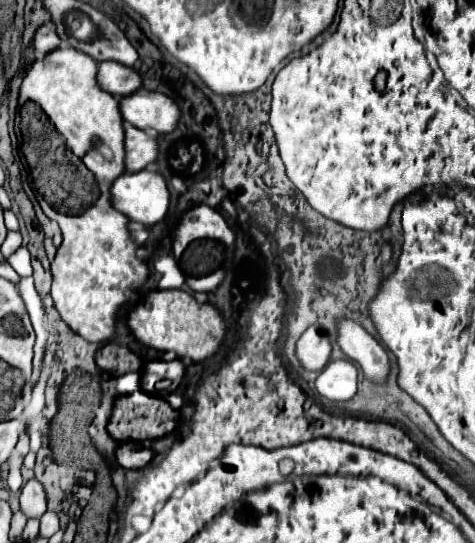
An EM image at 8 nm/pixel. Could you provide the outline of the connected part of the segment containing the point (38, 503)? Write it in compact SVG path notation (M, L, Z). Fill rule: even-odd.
M30 479L22 487L20 511L28 519L40 519L46 513L46 493L44 493L44 487L36 479Z

